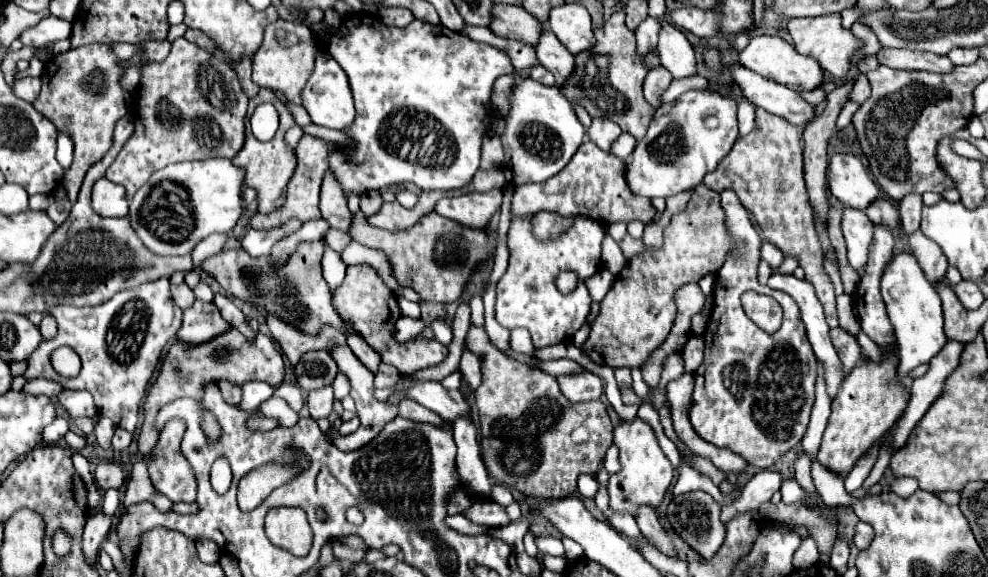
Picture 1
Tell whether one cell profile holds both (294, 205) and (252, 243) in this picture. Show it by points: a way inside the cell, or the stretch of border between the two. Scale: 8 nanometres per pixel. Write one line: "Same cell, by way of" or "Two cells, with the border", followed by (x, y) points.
Two cells, with the border (251, 228), (258, 230), (272, 230), (273, 227), (281, 226), (281, 223), (286, 223), (289, 219), (292, 218), (299, 218), (304, 224)

